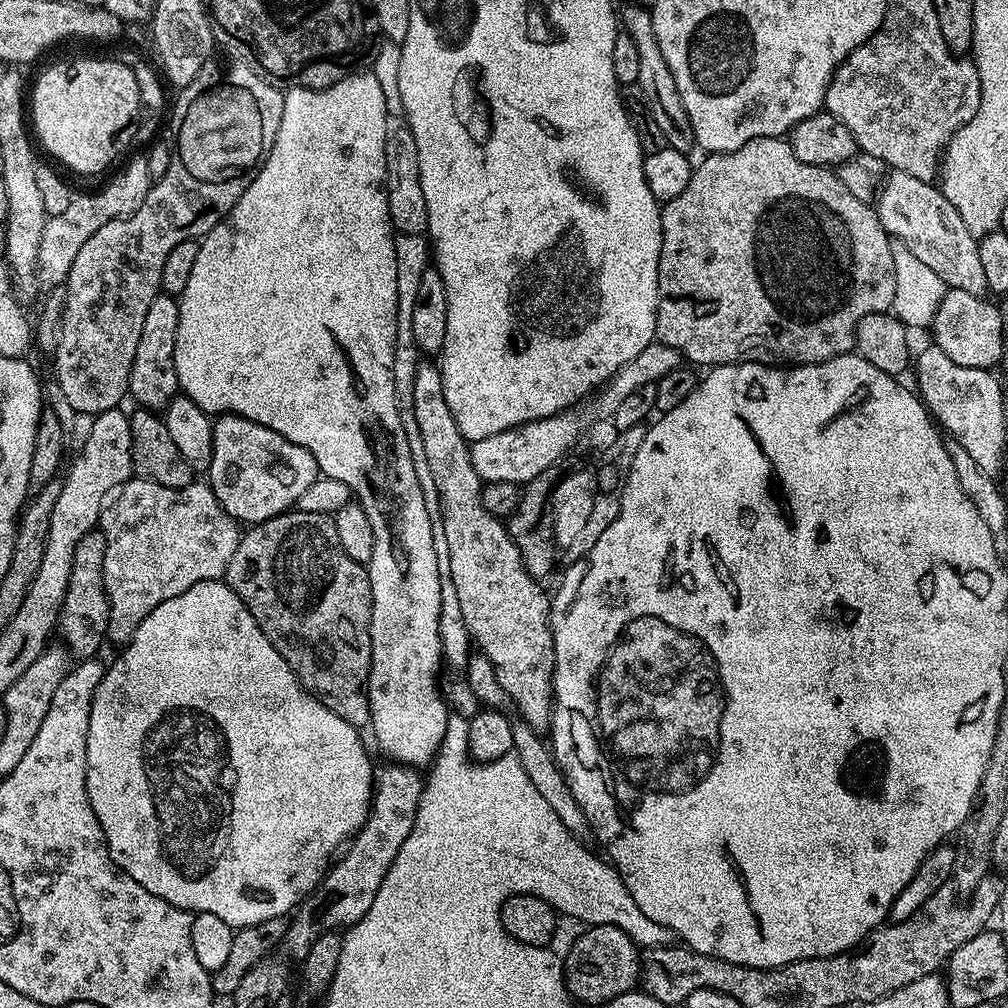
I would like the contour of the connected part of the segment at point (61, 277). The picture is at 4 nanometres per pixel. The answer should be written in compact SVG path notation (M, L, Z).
M147 155L136 156L124 172L120 172L105 188L97 192L88 192L85 196L73 195L70 206L62 210L62 214L48 216L42 226L42 240L38 242L38 254L36 255L35 279L45 284L45 289L59 288L67 281L70 274L70 266L74 266L74 258L82 245L88 241L106 222L111 220L124 220L132 216L142 206L148 189L153 183L148 173Z

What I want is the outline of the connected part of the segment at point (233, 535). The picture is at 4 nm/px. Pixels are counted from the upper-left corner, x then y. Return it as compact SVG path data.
M133 478L125 484L111 488L102 502L99 531L106 538L104 551L104 589L108 595L108 635L117 646L123 646L132 639L138 626L155 608L170 598L178 598L190 586L207 580L220 580L228 569L234 550L242 535L241 525L218 502L207 483L193 482L181 488L158 486Z

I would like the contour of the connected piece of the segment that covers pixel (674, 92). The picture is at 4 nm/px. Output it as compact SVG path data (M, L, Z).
M632 2L618 12L618 20L623 31L634 38L634 46L638 50L639 69L638 82L640 96L648 103L648 112L656 123L658 131L664 135L663 143L667 147L688 154L696 148L694 130L690 126L690 118L686 114L686 106L682 106L682 98L678 94L678 86L674 86L674 74L670 74L670 66L666 66L666 58L662 55L662 46L658 46L658 38L654 38L654 22L649 9L641 8L639 3Z

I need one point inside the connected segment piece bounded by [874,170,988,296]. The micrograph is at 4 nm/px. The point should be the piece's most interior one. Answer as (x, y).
(912, 210)

